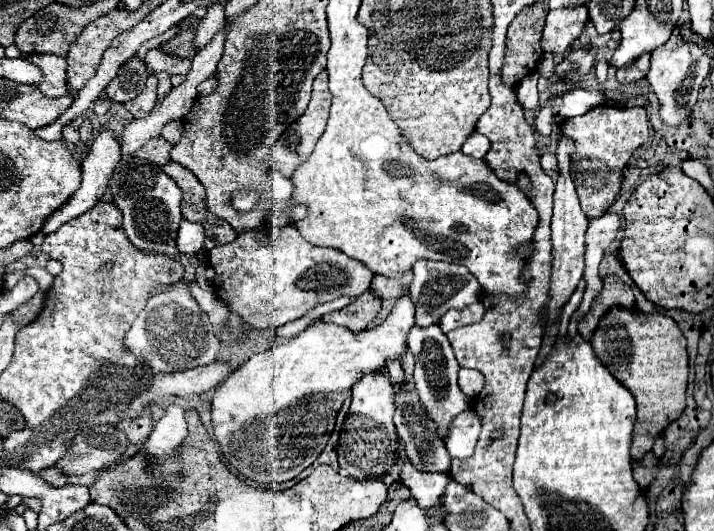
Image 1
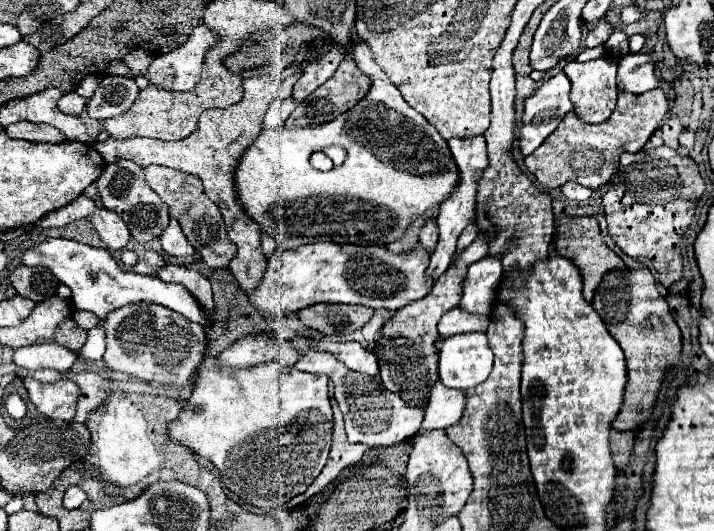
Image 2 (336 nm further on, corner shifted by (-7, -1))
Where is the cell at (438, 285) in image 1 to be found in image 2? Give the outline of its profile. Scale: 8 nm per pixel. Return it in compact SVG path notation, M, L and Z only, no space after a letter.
M427 219L427 221L423 223L423 229L421 229L421 243L423 243L423 247L425 247L427 251L433 251L433 249L435 249L437 235L439 235L439 231L437 231L435 219Z

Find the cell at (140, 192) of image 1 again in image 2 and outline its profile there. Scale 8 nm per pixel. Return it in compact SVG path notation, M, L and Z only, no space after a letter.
M117 161L111 165L105 165L103 173L99 175L99 179L95 181L97 191L99 191L99 199L101 199L101 207L115 211L125 225L129 227L131 235L137 241L147 243L149 239L155 239L161 235L161 231L167 227L169 223L169 207L159 199L159 195L155 191L151 191L151 187L147 187L145 179L143 179L143 169L133 163L133 161Z

